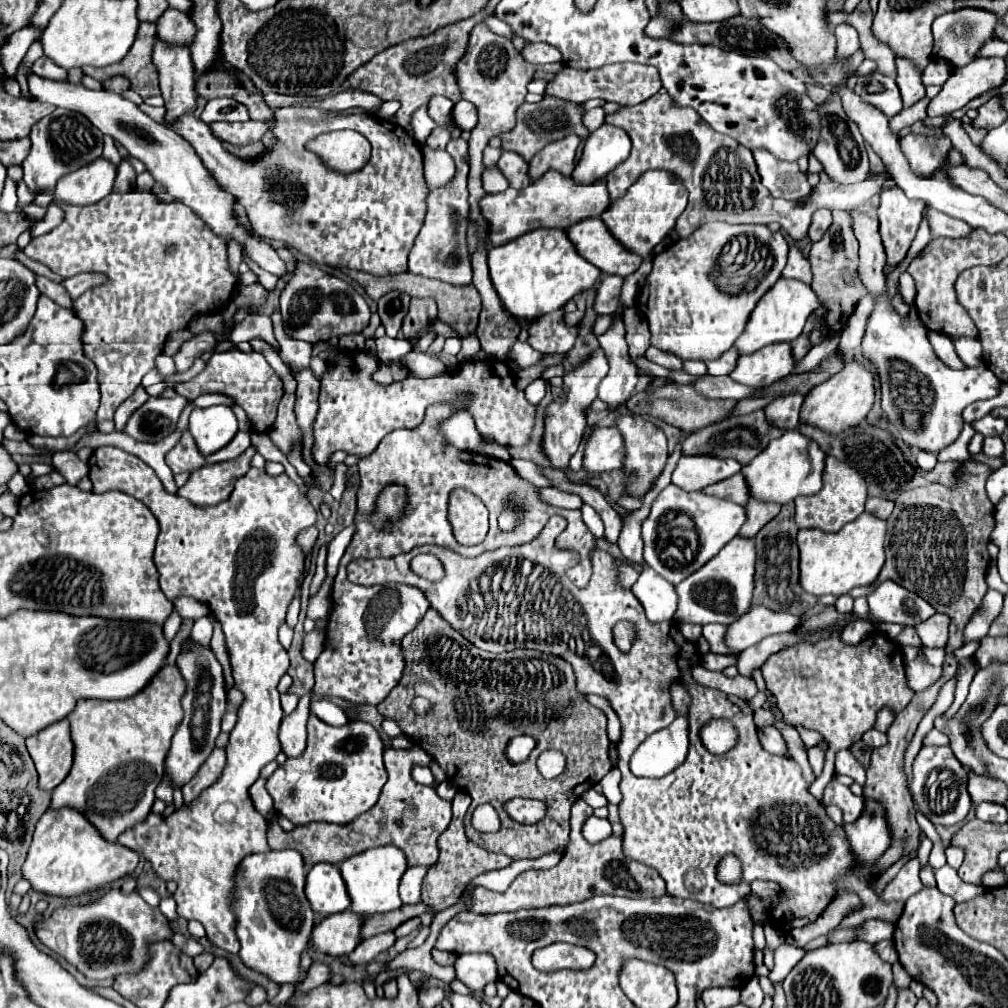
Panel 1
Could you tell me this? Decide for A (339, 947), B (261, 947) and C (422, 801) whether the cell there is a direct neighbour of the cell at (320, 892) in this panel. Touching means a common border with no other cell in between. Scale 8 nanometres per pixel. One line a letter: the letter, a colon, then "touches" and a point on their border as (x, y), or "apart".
A: touches (334, 913)
B: touches (306, 894)
C: touches (324, 862)

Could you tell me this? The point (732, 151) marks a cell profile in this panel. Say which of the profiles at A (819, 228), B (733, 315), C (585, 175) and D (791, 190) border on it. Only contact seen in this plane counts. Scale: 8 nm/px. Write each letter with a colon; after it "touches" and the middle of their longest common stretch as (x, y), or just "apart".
A: touches (812, 216)
B: touches (736, 223)
C: touches (630, 141)
D: touches (776, 197)

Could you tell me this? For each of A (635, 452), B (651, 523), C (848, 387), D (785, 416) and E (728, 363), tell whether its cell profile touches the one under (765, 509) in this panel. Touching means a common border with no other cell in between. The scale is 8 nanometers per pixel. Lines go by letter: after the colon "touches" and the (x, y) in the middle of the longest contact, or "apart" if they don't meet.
A: apart
B: touches (745, 521)
C: apart
D: apart
E: apart

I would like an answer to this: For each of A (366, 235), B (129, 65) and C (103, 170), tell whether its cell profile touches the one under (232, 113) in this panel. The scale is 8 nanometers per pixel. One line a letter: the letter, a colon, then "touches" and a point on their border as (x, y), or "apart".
A: touches (204, 121)
B: apart
C: apart

